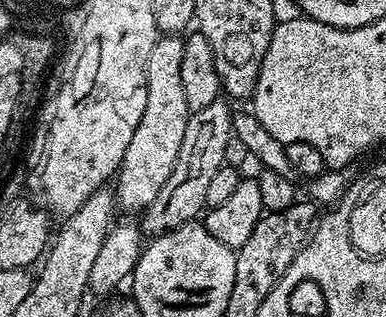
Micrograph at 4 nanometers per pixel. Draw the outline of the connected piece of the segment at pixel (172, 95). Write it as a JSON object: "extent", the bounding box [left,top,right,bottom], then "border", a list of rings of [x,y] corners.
{"extent":[114,33,188,213],"border":[[[167,33],[155,40],[149,61],[145,64],[147,78],[147,108],[141,113],[141,121],[133,133],[133,141],[129,141],[129,149],[125,149],[125,157],[121,161],[114,182],[116,204],[120,208],[136,207],[139,213],[146,211],[157,193],[169,181],[169,173],[173,173],[173,165],[177,165],[177,153],[181,153],[181,141],[185,141],[185,125],[187,124],[188,109],[185,105],[185,85],[183,84],[183,39],[178,34]]]}

